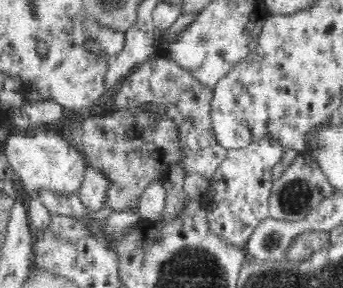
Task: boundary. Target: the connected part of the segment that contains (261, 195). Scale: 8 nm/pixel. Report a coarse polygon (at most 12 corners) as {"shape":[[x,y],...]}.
{"shape":[[267,134],[228,150],[203,200],[209,230],[243,248],[269,215]]}

